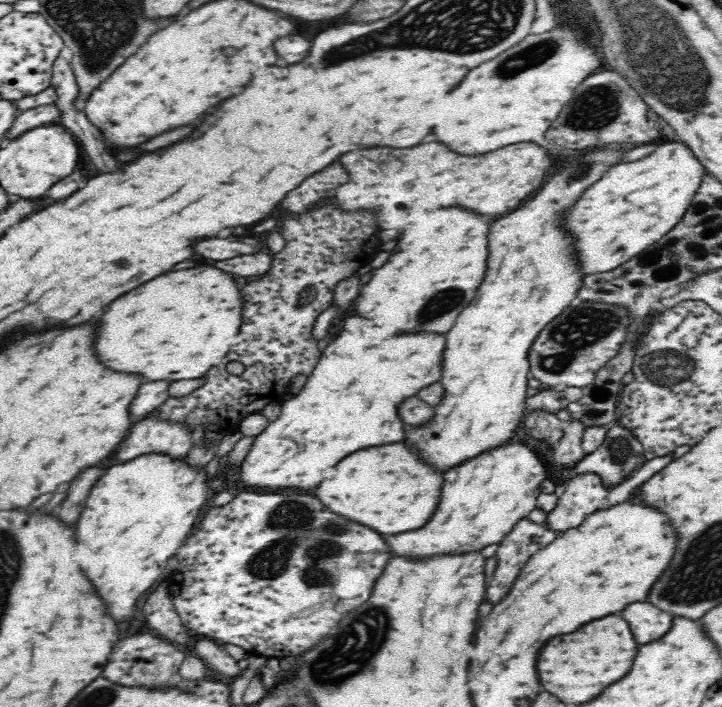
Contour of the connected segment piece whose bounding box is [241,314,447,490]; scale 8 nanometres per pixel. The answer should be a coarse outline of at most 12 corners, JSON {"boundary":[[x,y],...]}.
{"boundary":[[350,316],[242,480],[312,490],[406,436],[446,334]]}

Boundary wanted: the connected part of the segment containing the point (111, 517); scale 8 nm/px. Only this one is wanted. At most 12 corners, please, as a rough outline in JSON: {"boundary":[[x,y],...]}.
{"boundary":[[187,456],[112,466],[70,566],[116,618],[193,534],[214,480]]}

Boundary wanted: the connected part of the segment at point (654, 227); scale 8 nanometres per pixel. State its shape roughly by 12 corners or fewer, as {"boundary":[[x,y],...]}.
{"boundary":[[658,145],[566,212],[586,274],[615,269],[684,218],[706,170]]}

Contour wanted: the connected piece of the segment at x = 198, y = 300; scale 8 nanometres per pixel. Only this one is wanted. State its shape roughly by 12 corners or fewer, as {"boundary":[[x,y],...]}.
{"boundary":[[210,264],[112,302],[96,348],[148,380],[234,346],[242,290]]}

